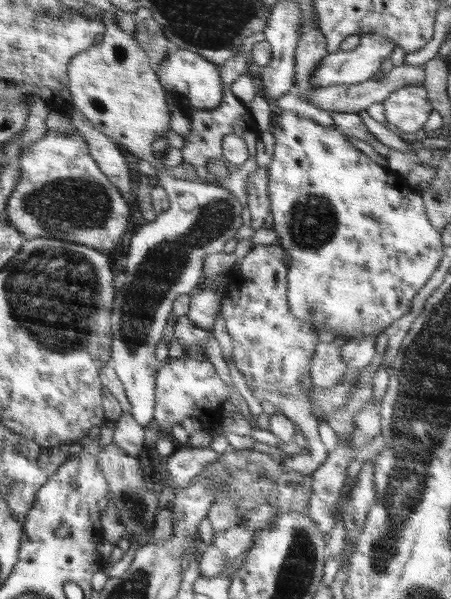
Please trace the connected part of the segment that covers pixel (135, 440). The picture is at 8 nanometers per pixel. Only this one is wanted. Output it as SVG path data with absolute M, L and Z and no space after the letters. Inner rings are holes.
M122 410L120 418L114 426L113 444L119 446L126 454L138 455L144 448L144 429L133 416Z

